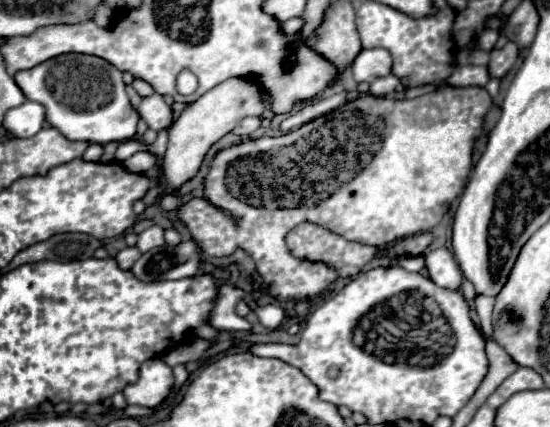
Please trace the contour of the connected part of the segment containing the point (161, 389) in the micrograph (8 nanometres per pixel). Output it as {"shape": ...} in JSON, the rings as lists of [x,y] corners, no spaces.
{"shape":[[[159,357],[145,361],[139,371],[139,381],[135,385],[127,385],[123,395],[129,405],[157,407],[163,403],[173,387],[173,371]]]}

